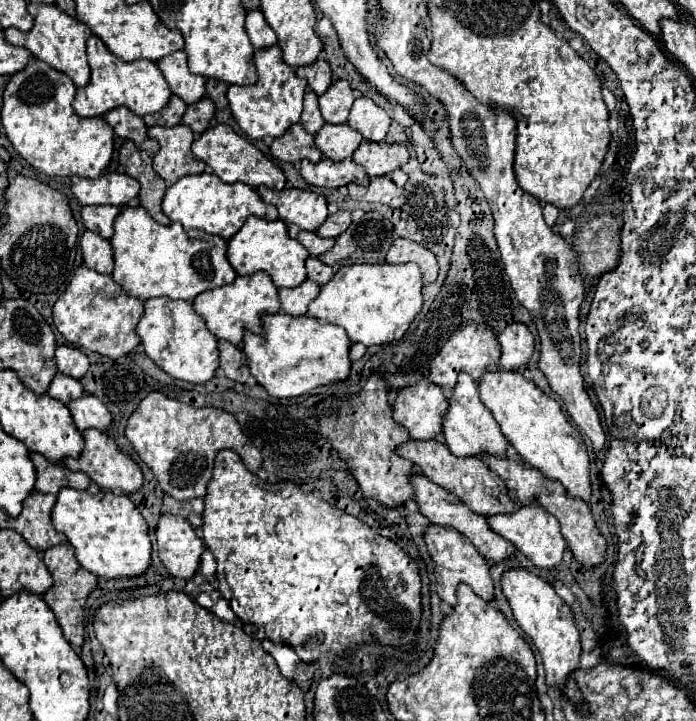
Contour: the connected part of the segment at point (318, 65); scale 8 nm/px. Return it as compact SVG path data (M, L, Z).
M319 57L311 65L299 67L297 75L307 79L309 89L313 89L317 95L323 95L327 91L327 87L331 85L331 67L329 67L329 63L323 57Z

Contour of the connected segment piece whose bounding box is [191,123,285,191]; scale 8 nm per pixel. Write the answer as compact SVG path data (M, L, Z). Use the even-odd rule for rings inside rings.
M215 123L211 125L205 133L201 133L199 139L193 141L193 155L201 161L207 163L209 171L215 173L223 183L247 183L251 187L271 187L271 189L277 189L281 191L283 185L285 185L285 175L283 171L271 161L267 159L253 143L249 143L245 137L237 135L233 131L233 127L225 125L225 123Z

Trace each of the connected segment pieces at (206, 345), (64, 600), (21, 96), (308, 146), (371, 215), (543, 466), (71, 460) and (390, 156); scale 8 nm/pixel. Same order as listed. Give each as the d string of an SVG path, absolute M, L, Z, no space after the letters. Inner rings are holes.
M167 297L147 299L135 331L141 339L145 355L175 379L187 383L207 383L219 365L217 339L207 331L203 319L193 311L191 301L173 301Z
M69 543L55 545L47 551L43 551L43 563L47 565L47 569L53 575L53 585L51 585L49 591L43 593L43 601L55 613L57 623L63 629L65 639L73 645L83 645L83 607L85 607L87 595L97 585L97 577L91 575L91 571L83 571L83 567L79 567L79 563L73 555L73 547Z
M33 59L7 83L3 91L1 123L15 151L37 171L61 177L99 177L105 173L113 155L113 131L101 117L83 119L73 111L71 99L75 91L75 83L65 73Z
M301 123L291 125L287 133L273 139L271 155L275 159L287 161L287 163L297 163L301 159L309 159L313 163L319 163L323 159L321 151L313 143L313 135L307 133Z
M367 211L363 215L363 219L359 223L351 223L347 231L343 231L337 239L331 251L319 255L319 259L335 269L343 267L343 265L353 265L353 263L385 263L385 255L391 247L391 233L393 233L393 225L377 211Z
M485 371L479 379L479 393L483 405L493 413L505 439L515 451L533 467L547 473L547 477L559 481L569 495L589 501L589 457L583 435L569 425L559 403L547 397L533 381L525 379L519 371Z
M87 429L87 431L83 431L83 439L85 439L85 447L83 447L81 455L77 459L75 457L65 457L63 463L65 463L67 469L87 473L103 491L121 489L121 491L125 491L129 495L129 493L133 493L133 491L137 491L141 487L143 473L141 473L139 465L135 461L131 461L127 455L123 455L117 449L115 441L107 433L103 433L99 429Z
M361 141L357 151L353 153L353 161L357 165L363 165L369 177L387 175L393 169L407 163L409 151L401 143L373 143L373 141Z

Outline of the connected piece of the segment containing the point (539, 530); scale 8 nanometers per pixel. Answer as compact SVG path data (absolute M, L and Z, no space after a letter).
M529 503L521 505L513 513L505 515L489 515L487 523L505 539L509 539L535 567L557 567L563 561L563 549L565 549L565 539L559 531L559 523L555 517L551 517L539 503Z

